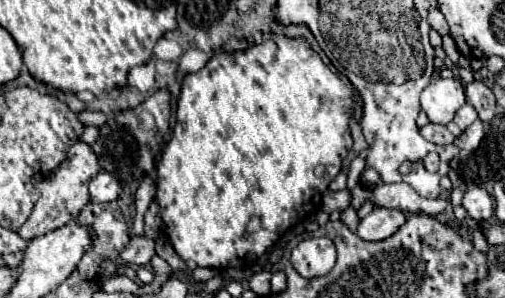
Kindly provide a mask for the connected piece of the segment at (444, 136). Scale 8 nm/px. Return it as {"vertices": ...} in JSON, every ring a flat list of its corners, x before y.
{"vertices":[[431,122,421,128,421,136,433,144,451,144,455,140,455,136,443,124,431,124]]}

